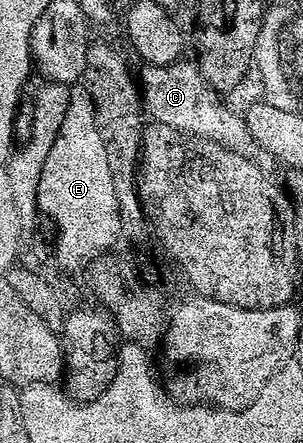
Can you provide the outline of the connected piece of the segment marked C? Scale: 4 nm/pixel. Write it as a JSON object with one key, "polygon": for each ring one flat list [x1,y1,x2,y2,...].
{"polygon":[[199,65,184,66,144,66,142,78,143,109,155,125,174,128,193,138,204,138,207,142,217,142,235,154,244,154,253,149,250,128,243,117,240,118,227,106,225,99,212,89,204,78]]}

